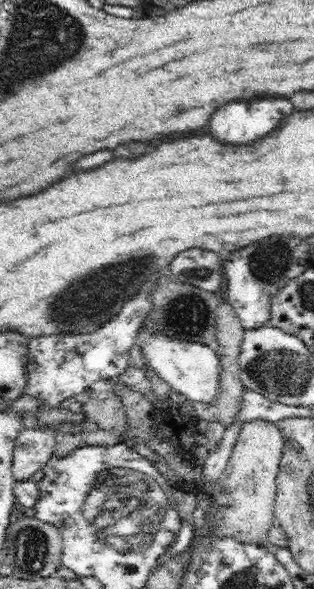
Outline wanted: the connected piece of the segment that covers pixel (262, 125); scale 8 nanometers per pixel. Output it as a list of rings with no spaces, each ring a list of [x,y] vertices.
[[[259,97],[259,99],[249,99],[249,101],[235,101],[225,107],[219,107],[215,115],[211,117],[211,133],[223,143],[233,143],[233,145],[249,145],[255,139],[267,135],[273,131],[287,115],[291,115],[293,103],[283,97]]]

